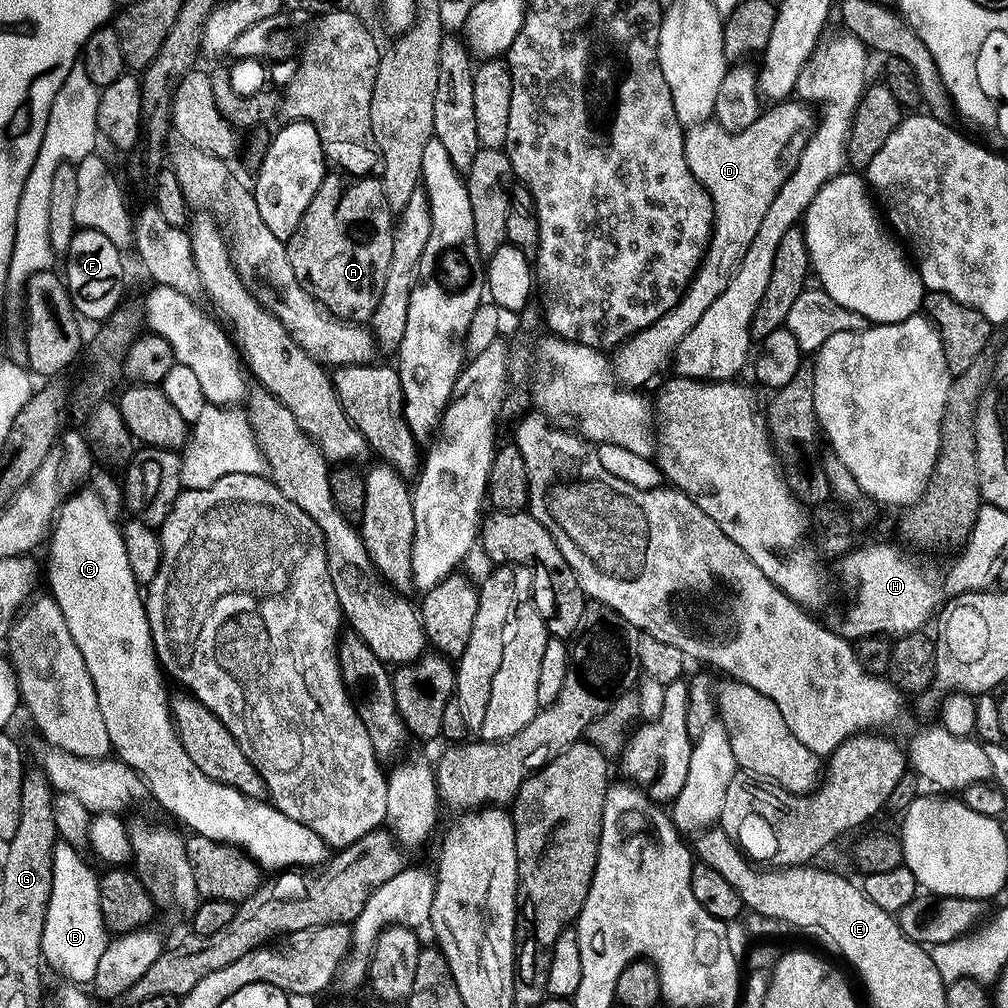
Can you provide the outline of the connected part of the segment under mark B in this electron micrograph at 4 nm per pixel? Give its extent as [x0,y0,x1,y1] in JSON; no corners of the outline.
[41,842,106,986]

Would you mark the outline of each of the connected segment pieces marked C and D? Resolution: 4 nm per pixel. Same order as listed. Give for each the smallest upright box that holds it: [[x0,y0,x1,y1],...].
[[47,492,330,870],[612,100,814,386]]

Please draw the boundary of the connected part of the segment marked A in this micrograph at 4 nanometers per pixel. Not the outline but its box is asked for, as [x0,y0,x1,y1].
[286,174,394,321]

